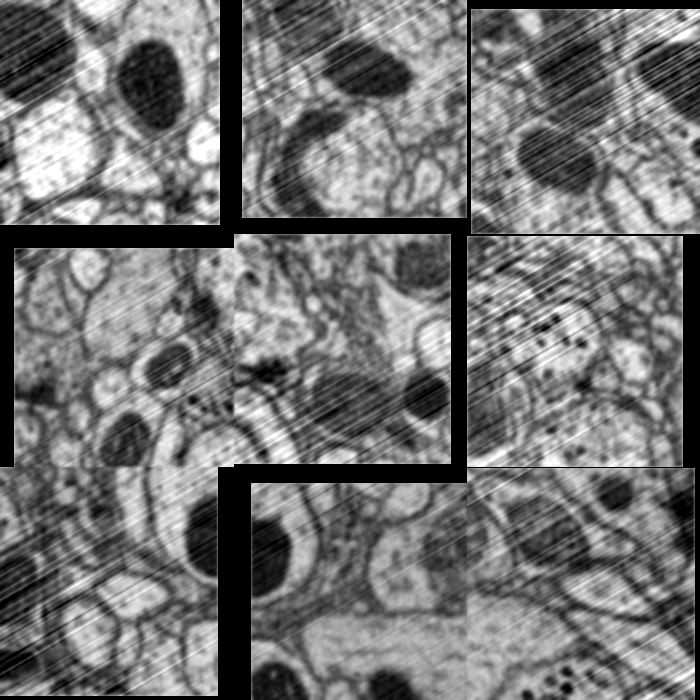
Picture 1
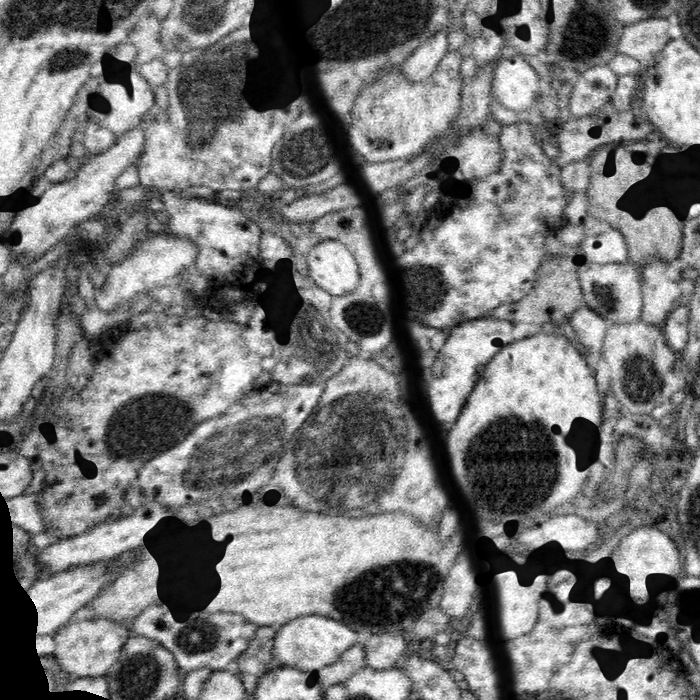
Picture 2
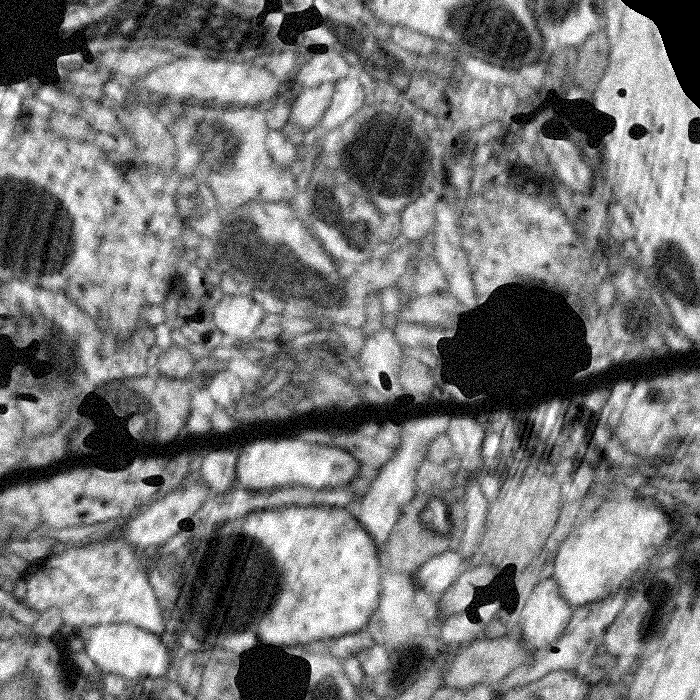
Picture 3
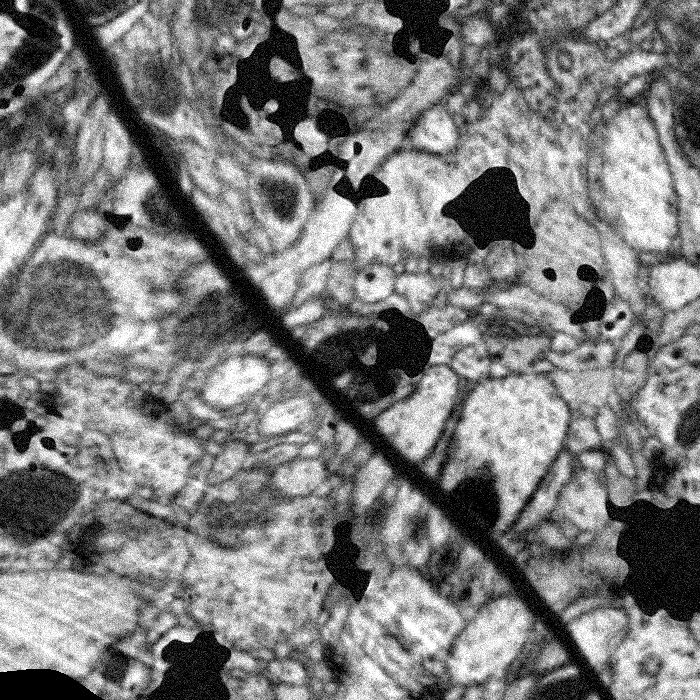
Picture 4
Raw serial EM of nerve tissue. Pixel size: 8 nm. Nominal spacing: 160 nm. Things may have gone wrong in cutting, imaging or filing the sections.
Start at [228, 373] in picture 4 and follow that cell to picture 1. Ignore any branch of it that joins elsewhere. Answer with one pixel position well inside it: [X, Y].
[439, 342]

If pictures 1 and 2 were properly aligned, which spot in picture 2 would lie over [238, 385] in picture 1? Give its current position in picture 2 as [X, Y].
[491, 322]

